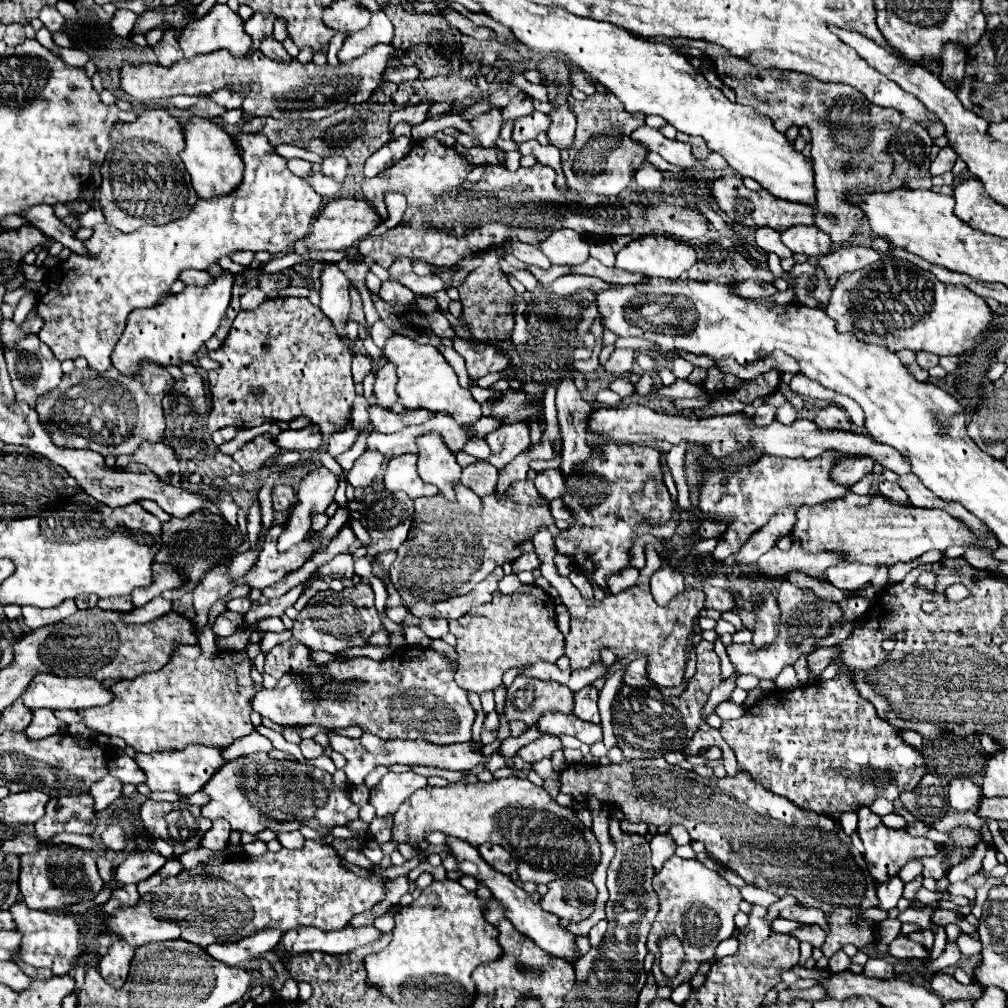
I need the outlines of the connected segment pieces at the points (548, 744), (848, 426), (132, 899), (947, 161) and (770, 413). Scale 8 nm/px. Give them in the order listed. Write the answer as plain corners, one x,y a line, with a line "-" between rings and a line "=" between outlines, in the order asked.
542,736
542,738
530,742
528,746
520,748
518,756
522,760
526,760
528,764
532,764
532,762
538,762
542,758
550,758
552,752
556,752
560,748
562,748
562,742
560,742
558,736
=
830,404
830,406
822,408
822,410
818,412
818,416
814,418
814,424
816,424
816,426
820,426
820,428
852,430
852,422
850,422
848,414
846,414
842,408
834,406
834,404
=
126,884
126,888
114,888
110,900
104,904
104,910
110,914
112,910
120,908
120,906
130,906
136,904
140,900
140,894
136,890
136,884
=
950,146
942,148
940,154
938,154
938,158
932,162
930,174
932,176
938,176
938,174
944,174
944,172
950,172
952,166
954,166
954,162
956,162
956,158
958,158
958,154
=
764,404
764,406
758,406
756,412
754,412
754,420
758,420
758,424
770,424
776,416
776,408

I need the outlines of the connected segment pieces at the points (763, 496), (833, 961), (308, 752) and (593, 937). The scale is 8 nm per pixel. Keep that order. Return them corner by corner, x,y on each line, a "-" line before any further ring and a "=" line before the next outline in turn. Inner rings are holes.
826,452
818,458
804,460
804,458
776,458
776,456
762,456
752,466
732,472
722,472
716,468
716,460
710,454
702,456
702,462
708,466
708,478
706,484
700,488
700,510
706,516
718,516
718,518
730,518
728,530
718,538
718,546
714,550
714,558
724,560
730,558
742,548
742,544
760,530
770,516
786,506
786,508
802,508
802,506
816,506
826,500
834,500
850,492
848,488
834,484
828,474
830,468
836,464
836,454
-
724,478
728,478
728,484
720,484
=
840,950
840,952
836,952
836,954
830,958
828,966
830,966
830,972
832,972
832,974
838,974
838,972
842,972
842,970
848,970
850,958
=
312,738
302,740
302,742
300,742
300,750
302,750
302,754
304,754
306,758
318,758
318,756
324,754
324,748
322,748
320,744
316,744
=
600,920
600,922
590,930
590,934
588,934
590,946
598,946
598,944
602,942
602,936
604,936
604,932
606,932
606,926
608,926
608,920

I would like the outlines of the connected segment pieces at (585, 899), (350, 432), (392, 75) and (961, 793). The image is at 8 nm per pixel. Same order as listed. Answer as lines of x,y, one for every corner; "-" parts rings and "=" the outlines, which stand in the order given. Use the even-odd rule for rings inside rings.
562,876
548,884
542,908
568,922
582,922
594,912
597,890
592,881
579,876
=
366,422
366,426
346,428
346,430
338,432
338,434
334,434
334,436
330,436
330,438
328,438
328,446
326,446
326,448
328,448
328,452
330,452
332,456
338,456
338,454
342,454
342,452
350,450
350,448
352,448
352,444
356,442
356,438
358,438
362,432
372,434
372,432
376,432
376,426
374,426
372,422
=
400,66
400,68
388,70
384,82
408,82
408,80
416,80
418,72
420,70
416,66
=
956,778
948,784
948,802
956,812
976,810
982,800
982,790
978,784
972,784
970,778

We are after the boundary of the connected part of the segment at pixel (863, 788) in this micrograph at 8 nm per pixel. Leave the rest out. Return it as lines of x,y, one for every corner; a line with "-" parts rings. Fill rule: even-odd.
846,672
834,680
814,680
802,686
804,688
794,690
774,690
760,698
758,704
750,706
742,718
722,724
720,734
736,752
738,770
750,774
756,784
762,784
770,792
788,798
796,806
826,816
856,810
862,802
870,806
876,798
894,802
902,792
918,786
918,780
926,774
922,754
914,746
906,744
890,724
884,724
886,720
876,716
876,708
860,696

